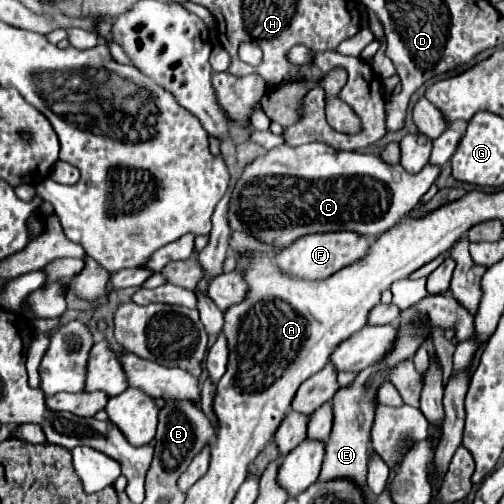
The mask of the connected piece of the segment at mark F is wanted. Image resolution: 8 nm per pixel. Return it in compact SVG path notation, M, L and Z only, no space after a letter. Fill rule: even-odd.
M350 231L312 233L312 235L306 235L306 237L298 237L298 241L284 247L274 257L274 261L276 261L276 265L280 267L282 273L290 273L290 275L300 277L300 279L316 281L316 279L332 277L334 273L338 273L338 269L344 269L346 265L352 265L354 261L360 261L362 257L366 257L370 245L372 245L372 239L362 237L358 233L350 233Z

